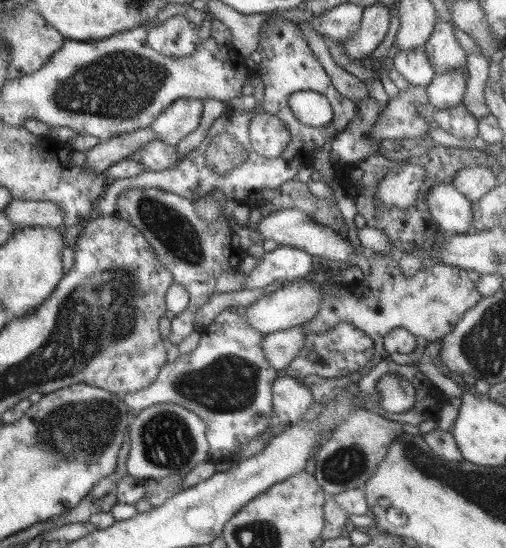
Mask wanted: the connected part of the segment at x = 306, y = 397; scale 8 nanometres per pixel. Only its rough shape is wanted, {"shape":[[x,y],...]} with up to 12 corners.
{"shape":[[305,380],[272,384],[268,429],[299,423],[313,401]]}

